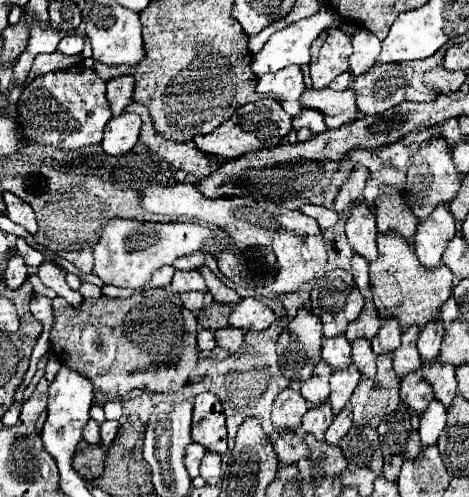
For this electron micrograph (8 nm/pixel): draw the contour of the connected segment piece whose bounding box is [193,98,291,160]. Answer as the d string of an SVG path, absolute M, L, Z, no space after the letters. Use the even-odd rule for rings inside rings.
M261 98L253 104L245 104L245 106L237 108L237 112L225 124L217 126L213 132L209 132L205 136L195 136L193 142L205 154L215 154L215 156L233 160L243 154L257 152L263 148L273 148L273 146L281 144L283 136L289 130L291 130L291 116L281 108L281 104L273 98Z

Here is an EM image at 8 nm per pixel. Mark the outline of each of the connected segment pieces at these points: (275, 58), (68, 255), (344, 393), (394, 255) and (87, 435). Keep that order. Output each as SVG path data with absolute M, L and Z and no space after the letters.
M327 4L319 8L317 14L309 16L309 18L303 18L299 22L293 22L289 24L287 28L283 30L277 30L275 34L269 36L269 40L265 42L265 46L253 56L253 62L251 62L251 70L261 76L261 74L267 74L267 72L277 72L289 64L309 64L311 62L311 54L309 54L309 48L311 44L315 42L315 38L329 26L339 26L341 24L341 16L335 16L335 8L329 8Z
M85 248L85 250L73 250L73 252L59 252L61 258L73 262L81 274L89 274L93 272L93 250Z
M351 364L349 368L343 368L343 370L335 370L331 374L331 394L329 394L329 404L333 408L333 414L341 412L349 400L351 400L351 394L359 382L361 374L357 372L357 366Z
M389 230L385 234L377 234L379 256L369 264L369 284L373 292L373 302L381 318L397 318L405 328L417 324L423 328L433 314L439 314L439 308L445 304L451 292L451 272L441 264L441 268L425 270L421 262L411 252L409 240L401 238L401 234Z
M93 418L87 422L87 426L83 430L83 440L87 444L99 444L101 442L101 438L99 438L99 426L93 422Z

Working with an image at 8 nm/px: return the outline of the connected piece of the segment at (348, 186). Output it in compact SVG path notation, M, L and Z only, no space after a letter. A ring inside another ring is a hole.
M355 164L355 170L351 172L351 176L343 182L343 186L339 188L339 194L335 196L335 202L333 202L333 208L337 212L343 212L349 204L353 202L359 202L361 200L361 192L365 188L365 180L369 176L369 170L361 164Z

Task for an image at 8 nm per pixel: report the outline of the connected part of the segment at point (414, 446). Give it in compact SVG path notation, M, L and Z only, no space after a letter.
M403 400L399 402L399 412L391 412L377 428L385 466L383 476L387 480L397 480L401 464L405 460L413 460L419 450L419 420L421 416L411 408L405 408Z

